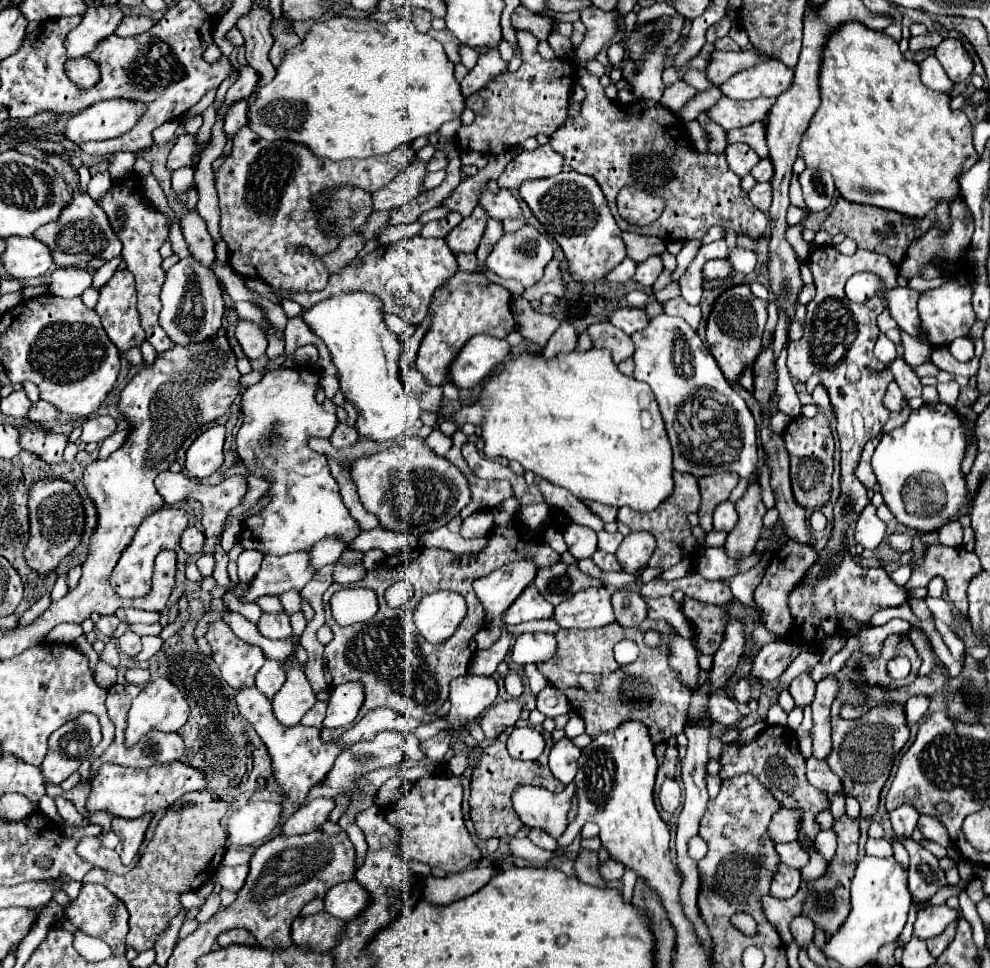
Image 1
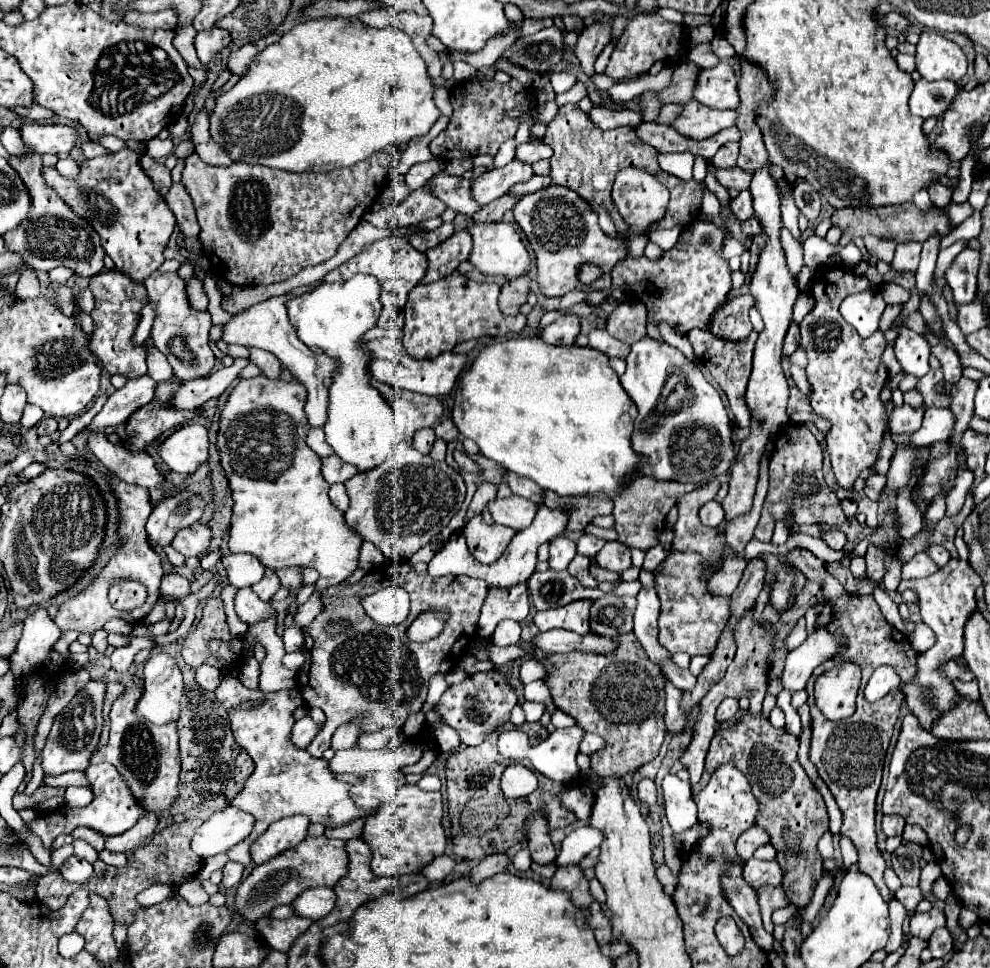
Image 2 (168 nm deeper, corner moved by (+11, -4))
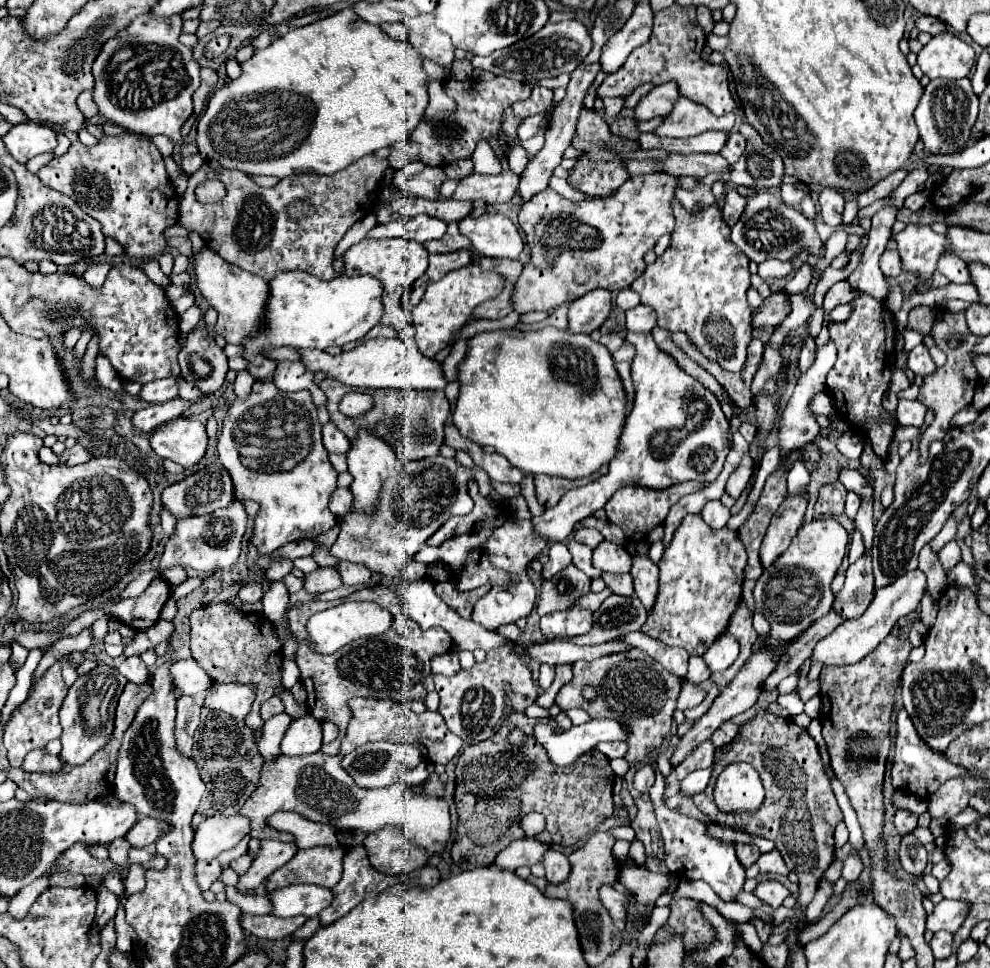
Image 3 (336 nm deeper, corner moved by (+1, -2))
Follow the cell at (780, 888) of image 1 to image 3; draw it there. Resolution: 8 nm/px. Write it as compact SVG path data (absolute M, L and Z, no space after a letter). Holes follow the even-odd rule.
M777 848L767 854L761 854L759 860L751 868L747 868L747 878L767 878L775 874L783 874L783 876L789 874L789 868L785 866Z

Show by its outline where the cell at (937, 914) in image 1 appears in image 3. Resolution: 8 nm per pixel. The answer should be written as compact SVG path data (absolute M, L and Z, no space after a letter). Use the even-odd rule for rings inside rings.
M941 900L939 904L935 904L935 910L927 916L927 930L931 932L947 930L955 934L965 918L967 918L967 904L957 900Z

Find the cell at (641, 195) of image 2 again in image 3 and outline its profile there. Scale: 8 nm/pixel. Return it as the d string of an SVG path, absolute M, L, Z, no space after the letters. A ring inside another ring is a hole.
M653 172L629 176L627 182L607 198L587 198L583 202L571 202L561 198L553 190L543 190L527 200L519 212L519 226L525 232L525 240L531 248L531 258L515 282L513 310L517 314L525 314L531 310L555 310L557 306L571 304L575 298L595 288L605 288L611 292L629 288L631 282L645 272L643 256L653 250L663 234L671 234L675 228L671 198L677 184L679 178Z

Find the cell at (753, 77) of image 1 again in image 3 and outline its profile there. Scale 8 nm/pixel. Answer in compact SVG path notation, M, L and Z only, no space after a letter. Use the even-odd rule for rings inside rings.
M671 4L665 10L653 14L653 34L647 44L635 48L623 68L615 74L607 76L603 84L597 88L599 96L613 96L613 98L627 98L637 86L641 84L665 84L675 82L679 94L689 98L695 104L709 108L715 116L723 116L735 110L735 100L729 94L727 70L723 66L713 66L701 60L701 48L706 43L706 33L699 26L695 18L695 8L681 8L679 4Z

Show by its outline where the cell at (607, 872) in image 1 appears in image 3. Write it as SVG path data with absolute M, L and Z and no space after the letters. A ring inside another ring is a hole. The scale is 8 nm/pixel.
M603 886L601 888L601 900L603 900L603 904L609 910L613 920L625 920L627 918L627 898L625 898L625 894L617 892L611 886Z

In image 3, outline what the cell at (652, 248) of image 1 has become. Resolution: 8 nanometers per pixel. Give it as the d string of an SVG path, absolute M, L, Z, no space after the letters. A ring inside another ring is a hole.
M677 198L673 202L675 214L675 232L671 234L669 248L657 258L655 264L649 264L647 270L631 284L641 296L641 304L651 306L657 312L657 326L665 330L679 330L685 332L691 344L703 352L709 360L717 362L723 370L739 372L747 358L747 346L751 342L751 308L747 304L747 290L749 290L749 260L739 252L739 248L731 242L729 234L731 228L723 222L719 206L709 206L699 214L689 214Z

